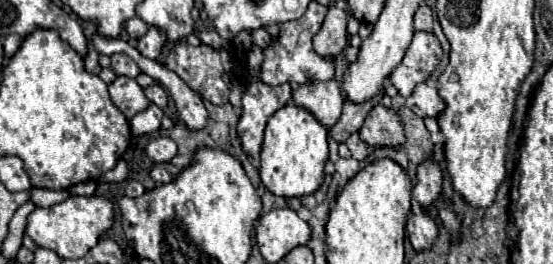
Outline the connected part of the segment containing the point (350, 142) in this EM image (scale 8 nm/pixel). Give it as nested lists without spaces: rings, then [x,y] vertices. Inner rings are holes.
[[[353,133],[353,135],[347,139],[345,145],[349,147],[353,159],[357,159],[357,161],[365,161],[365,159],[367,159],[367,155],[369,155],[369,147],[367,147],[367,143],[361,141],[361,137],[359,137],[357,133]]]

